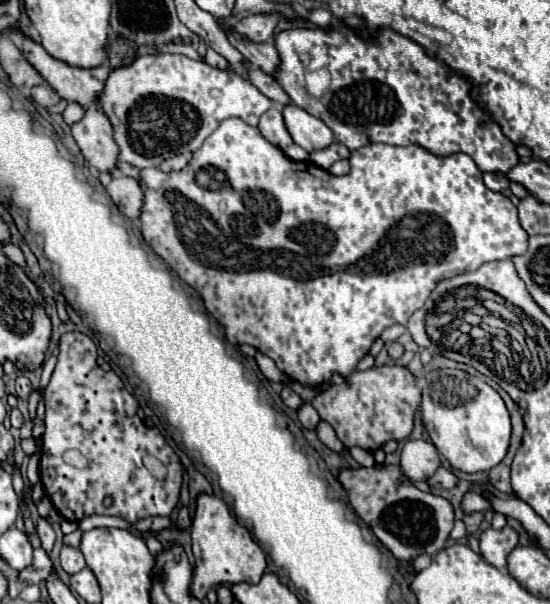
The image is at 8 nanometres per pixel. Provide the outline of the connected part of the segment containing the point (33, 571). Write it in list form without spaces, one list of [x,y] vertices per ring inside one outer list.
[[[39,547],[33,551],[33,563],[19,571],[19,581],[23,583],[41,583],[51,573],[51,559],[49,555]]]

